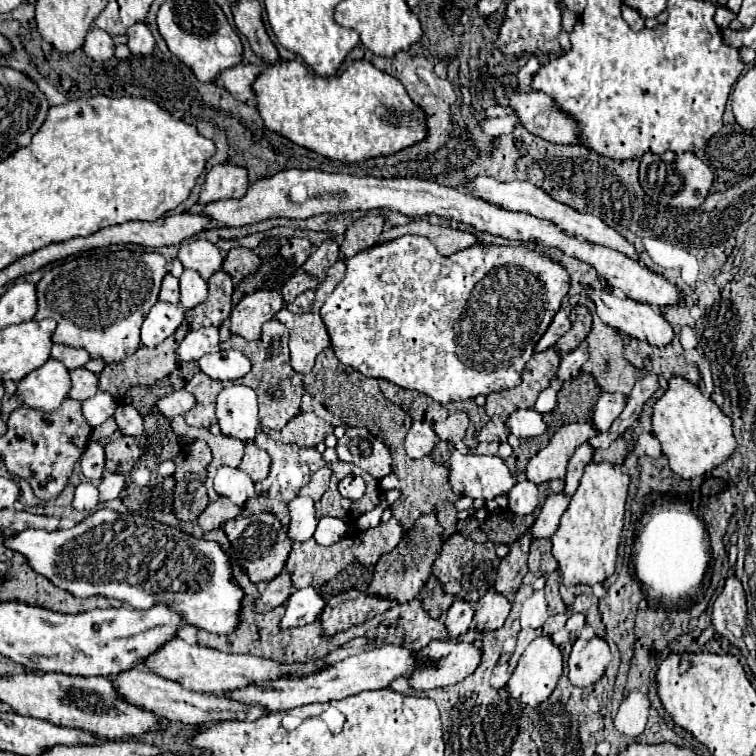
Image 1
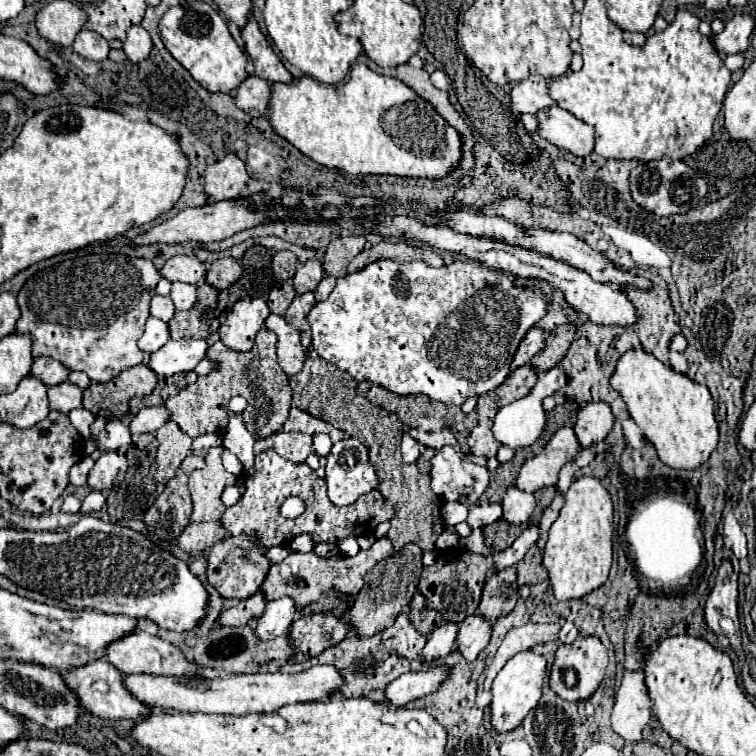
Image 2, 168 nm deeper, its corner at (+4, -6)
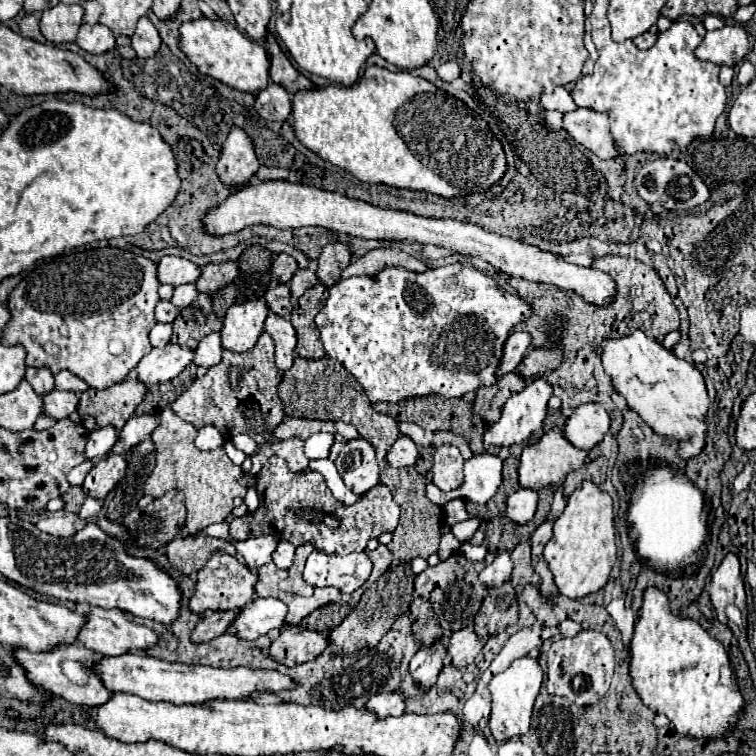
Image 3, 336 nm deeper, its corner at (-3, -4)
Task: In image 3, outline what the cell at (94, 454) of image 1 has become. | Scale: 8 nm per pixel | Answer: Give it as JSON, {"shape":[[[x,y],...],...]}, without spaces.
{"shape":[[[85,459],[81,465],[77,465],[77,467],[73,467],[71,471],[69,471],[69,475],[67,475],[67,481],[71,483],[71,485],[83,485],[83,479],[85,479],[85,475],[89,473],[89,469],[91,469],[93,465],[91,465],[91,461],[89,459]]]}

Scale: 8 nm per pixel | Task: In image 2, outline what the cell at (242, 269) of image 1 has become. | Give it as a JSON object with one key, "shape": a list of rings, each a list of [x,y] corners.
{"shape":[[[224,257],[210,265],[210,269],[206,273],[206,283],[214,285],[216,289],[226,289],[232,283],[236,283],[240,277],[242,277],[240,261],[234,257]]]}

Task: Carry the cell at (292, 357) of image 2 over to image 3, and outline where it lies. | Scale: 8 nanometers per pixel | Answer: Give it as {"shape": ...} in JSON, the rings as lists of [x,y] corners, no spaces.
{"shape":[[[269,313],[265,319],[265,331],[275,341],[275,365],[277,365],[277,369],[287,371],[293,365],[293,349],[297,345],[293,325],[287,319],[283,319],[275,313]]]}

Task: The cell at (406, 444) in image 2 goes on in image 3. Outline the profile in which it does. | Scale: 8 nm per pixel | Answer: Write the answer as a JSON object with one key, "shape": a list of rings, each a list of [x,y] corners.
{"shape":[[[399,435],[395,445],[391,445],[391,449],[387,451],[387,463],[391,467],[397,467],[397,469],[399,467],[411,467],[411,465],[415,465],[417,455],[419,455],[417,445],[409,437]]]}

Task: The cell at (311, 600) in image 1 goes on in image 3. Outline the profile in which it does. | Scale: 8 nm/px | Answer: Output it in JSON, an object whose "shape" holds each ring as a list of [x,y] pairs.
{"shape":[[[275,597],[249,601],[231,625],[231,633],[239,639],[257,639],[267,635],[271,629],[281,629],[285,625],[287,605]]]}

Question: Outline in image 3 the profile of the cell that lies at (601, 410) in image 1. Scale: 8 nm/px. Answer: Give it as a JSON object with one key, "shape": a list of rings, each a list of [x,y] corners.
{"shape":[[[585,403],[579,405],[571,417],[567,417],[567,423],[563,427],[563,435],[571,445],[577,449],[589,451],[599,441],[603,441],[603,435],[609,431],[609,415],[603,405],[599,403]]]}

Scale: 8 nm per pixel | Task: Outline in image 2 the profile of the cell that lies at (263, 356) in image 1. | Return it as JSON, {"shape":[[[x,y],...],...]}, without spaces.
{"shape":[[[262,327],[256,335],[254,347],[246,353],[232,351],[222,341],[214,343],[208,349],[206,357],[218,361],[220,369],[210,371],[206,377],[198,377],[194,385],[184,387],[178,395],[170,397],[164,403],[172,413],[170,419],[176,421],[178,427],[192,439],[204,433],[220,435],[226,431],[226,401],[232,395],[242,395],[248,401],[248,407],[244,411],[244,423],[254,439],[264,439],[278,433],[288,419],[288,411],[292,407],[292,389],[288,383],[288,375],[280,369],[276,361],[276,341],[276,335]]]}

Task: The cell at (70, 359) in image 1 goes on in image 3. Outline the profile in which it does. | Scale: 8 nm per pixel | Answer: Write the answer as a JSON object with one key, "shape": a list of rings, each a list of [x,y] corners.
{"shape":[[[27,367],[25,381],[33,387],[37,395],[45,395],[55,387],[55,375],[47,367]]]}

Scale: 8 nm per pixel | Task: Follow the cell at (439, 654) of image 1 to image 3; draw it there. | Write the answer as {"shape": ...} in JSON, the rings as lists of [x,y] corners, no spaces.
{"shape":[[[393,691],[393,693],[377,693],[375,697],[371,697],[365,705],[367,711],[375,713],[377,717],[389,717],[389,715],[403,715],[403,693]]]}

